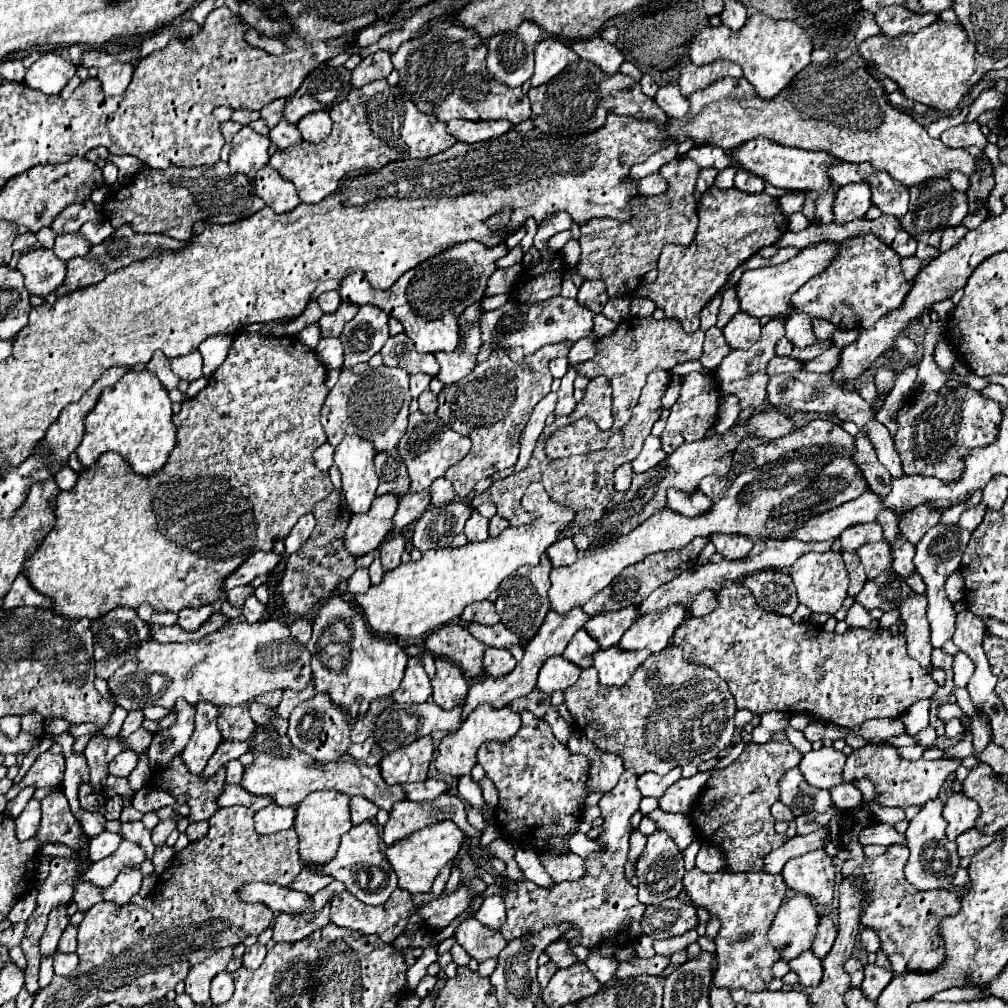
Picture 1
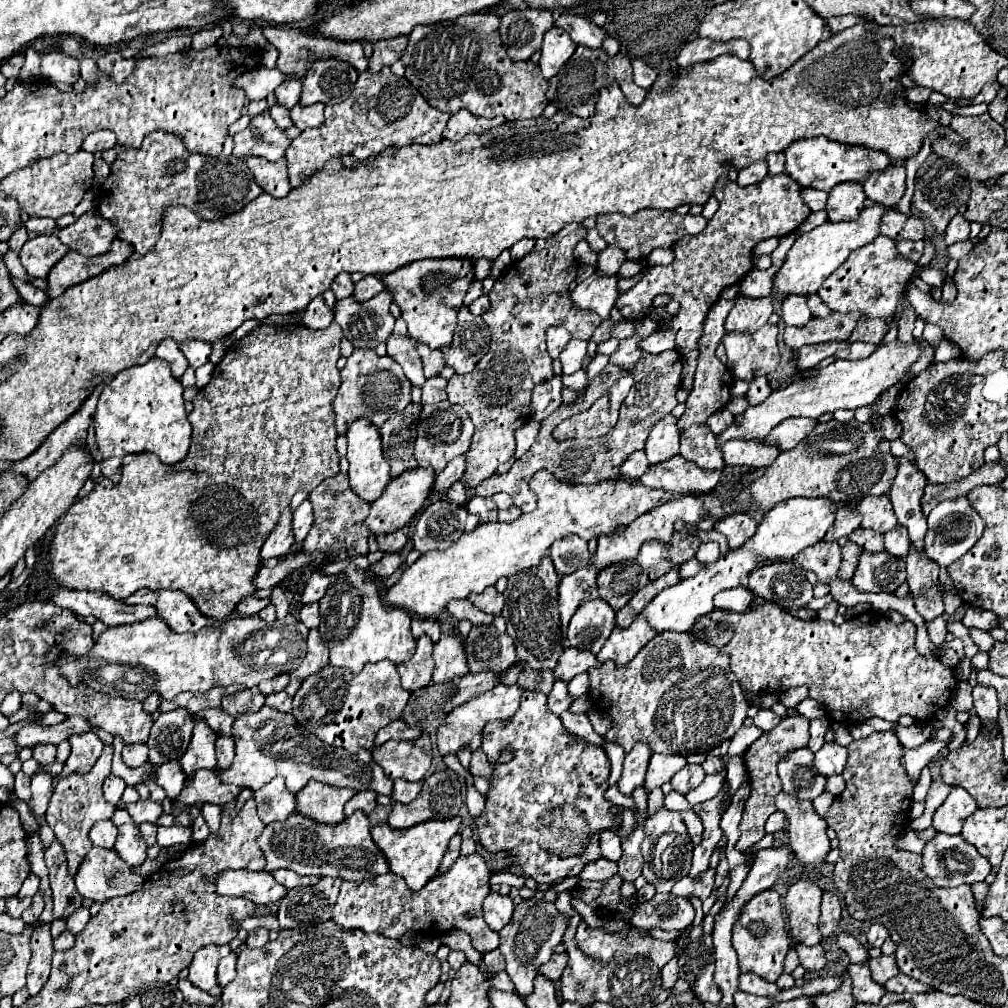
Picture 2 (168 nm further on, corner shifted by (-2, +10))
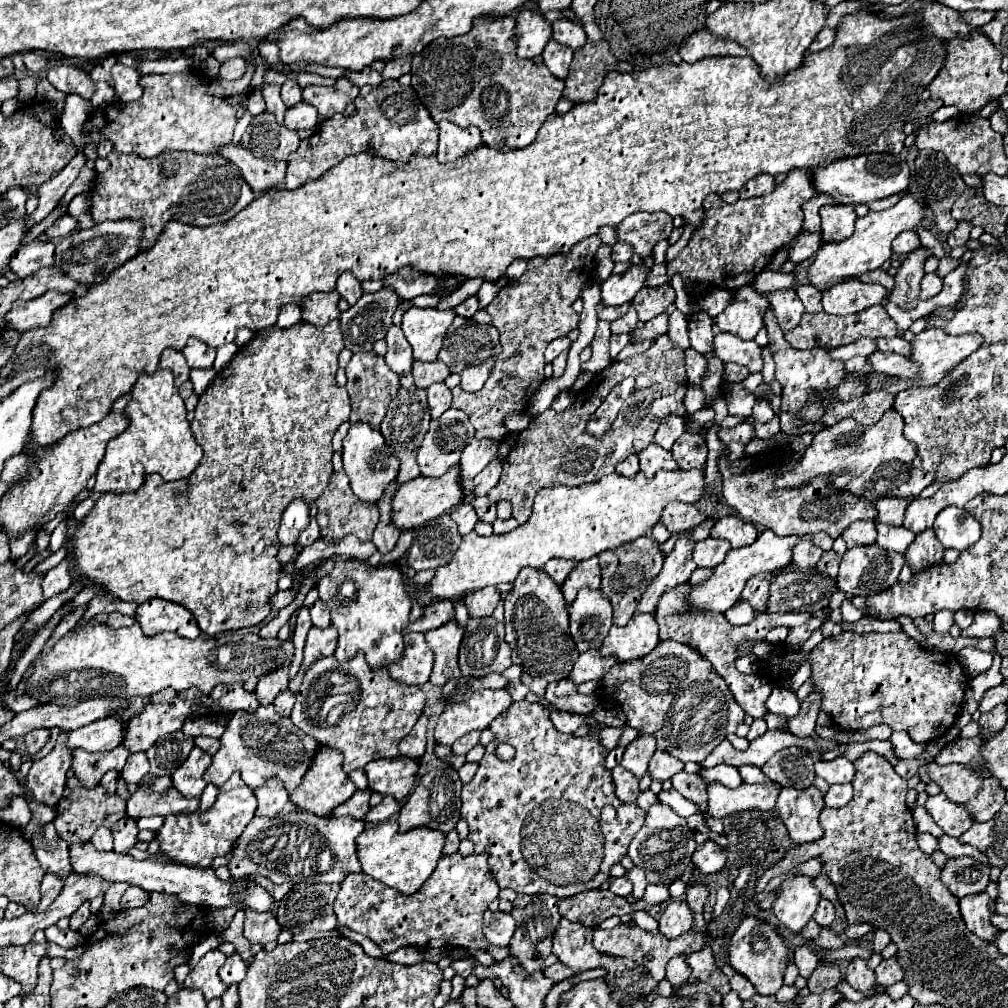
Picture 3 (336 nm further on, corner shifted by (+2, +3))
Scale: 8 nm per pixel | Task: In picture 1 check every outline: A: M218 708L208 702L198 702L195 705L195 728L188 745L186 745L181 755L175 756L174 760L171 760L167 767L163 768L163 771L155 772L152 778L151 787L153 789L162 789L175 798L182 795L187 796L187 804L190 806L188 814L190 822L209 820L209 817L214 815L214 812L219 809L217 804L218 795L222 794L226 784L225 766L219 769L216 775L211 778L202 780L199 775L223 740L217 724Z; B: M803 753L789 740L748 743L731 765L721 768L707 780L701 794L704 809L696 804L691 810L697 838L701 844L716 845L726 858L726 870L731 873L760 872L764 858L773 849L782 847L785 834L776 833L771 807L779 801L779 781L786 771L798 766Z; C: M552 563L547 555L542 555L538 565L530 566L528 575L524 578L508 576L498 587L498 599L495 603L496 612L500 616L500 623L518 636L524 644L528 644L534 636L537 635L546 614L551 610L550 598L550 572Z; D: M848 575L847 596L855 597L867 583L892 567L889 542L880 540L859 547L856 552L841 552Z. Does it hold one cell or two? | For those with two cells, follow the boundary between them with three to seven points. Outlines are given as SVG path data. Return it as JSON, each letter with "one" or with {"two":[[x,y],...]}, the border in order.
{"A":{"two":[[181,755],[181,760],[185,767],[190,772],[198,774]]},"B":"one","C":"one","D":{"two":[[856,552],[862,566],[867,579]]}}

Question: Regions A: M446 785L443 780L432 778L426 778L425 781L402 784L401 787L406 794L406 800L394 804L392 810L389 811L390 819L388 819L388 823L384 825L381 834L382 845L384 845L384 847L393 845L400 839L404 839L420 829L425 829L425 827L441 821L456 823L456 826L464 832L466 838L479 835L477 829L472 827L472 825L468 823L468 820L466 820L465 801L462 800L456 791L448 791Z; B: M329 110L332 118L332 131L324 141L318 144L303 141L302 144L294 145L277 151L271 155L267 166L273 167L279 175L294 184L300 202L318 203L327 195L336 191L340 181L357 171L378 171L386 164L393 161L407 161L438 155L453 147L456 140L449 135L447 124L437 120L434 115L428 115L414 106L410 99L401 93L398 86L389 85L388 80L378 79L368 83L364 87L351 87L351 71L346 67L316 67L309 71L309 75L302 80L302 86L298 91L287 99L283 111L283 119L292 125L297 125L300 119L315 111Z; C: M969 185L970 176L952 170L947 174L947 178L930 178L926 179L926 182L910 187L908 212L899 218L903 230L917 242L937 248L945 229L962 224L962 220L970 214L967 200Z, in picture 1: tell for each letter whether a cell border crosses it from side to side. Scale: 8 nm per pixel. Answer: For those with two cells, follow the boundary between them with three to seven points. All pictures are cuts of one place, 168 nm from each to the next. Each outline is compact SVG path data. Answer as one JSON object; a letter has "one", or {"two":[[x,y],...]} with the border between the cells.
{"A":{"two":[[447,791],[429,800],[406,800]]},"B":{"two":[[352,87],[344,98],[328,109]]},"C":{"two":[[947,177],[957,190],[966,192]]}}

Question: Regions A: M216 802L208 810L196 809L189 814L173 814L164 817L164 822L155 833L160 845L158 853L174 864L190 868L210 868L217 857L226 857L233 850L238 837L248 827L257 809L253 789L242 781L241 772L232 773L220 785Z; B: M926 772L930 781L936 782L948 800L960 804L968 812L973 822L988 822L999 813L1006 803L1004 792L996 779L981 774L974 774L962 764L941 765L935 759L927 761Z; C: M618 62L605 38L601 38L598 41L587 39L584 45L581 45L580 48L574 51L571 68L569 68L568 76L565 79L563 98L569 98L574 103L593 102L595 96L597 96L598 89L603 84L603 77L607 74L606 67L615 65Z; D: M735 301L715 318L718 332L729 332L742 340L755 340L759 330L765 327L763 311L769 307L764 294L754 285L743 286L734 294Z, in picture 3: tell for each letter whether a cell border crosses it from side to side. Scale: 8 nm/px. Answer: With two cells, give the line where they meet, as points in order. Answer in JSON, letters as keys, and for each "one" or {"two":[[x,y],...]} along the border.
{"A":"one","B":"one","C":"one","D":"one"}

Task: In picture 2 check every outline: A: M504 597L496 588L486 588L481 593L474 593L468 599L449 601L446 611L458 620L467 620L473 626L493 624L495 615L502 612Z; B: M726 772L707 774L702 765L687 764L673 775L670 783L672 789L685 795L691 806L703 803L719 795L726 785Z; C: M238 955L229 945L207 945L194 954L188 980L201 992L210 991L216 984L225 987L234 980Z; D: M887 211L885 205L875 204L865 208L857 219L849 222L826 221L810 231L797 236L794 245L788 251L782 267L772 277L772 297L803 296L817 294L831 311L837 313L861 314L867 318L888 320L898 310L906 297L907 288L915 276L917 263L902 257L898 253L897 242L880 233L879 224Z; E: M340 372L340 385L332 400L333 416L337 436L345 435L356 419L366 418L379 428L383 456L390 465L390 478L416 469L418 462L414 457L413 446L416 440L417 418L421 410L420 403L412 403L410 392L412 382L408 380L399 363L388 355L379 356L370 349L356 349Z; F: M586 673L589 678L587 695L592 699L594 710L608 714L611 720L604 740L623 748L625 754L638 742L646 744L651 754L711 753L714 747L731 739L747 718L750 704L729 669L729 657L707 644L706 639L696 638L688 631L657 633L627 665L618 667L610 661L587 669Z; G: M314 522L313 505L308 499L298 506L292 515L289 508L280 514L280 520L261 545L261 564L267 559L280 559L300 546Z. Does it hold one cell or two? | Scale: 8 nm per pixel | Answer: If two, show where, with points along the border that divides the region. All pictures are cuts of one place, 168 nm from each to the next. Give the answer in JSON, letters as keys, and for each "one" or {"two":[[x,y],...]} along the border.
{"A":{"two":[[467,599],[483,612],[491,613],[494,616]]},"B":{"two":[[706,773],[701,782],[685,795]]},"C":{"two":[[231,952],[226,954],[217,963],[216,979],[218,983]]},"D":{"two":[[881,234],[858,247],[823,281],[816,291],[817,293]]},"E":{"two":[[411,403],[401,412],[393,415],[379,428]]},"F":"one","G":{"two":[[293,515],[291,528],[296,545]]}}

